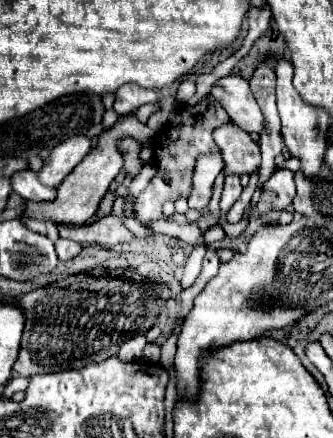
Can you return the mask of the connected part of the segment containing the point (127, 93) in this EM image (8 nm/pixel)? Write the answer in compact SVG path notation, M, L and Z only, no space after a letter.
M125 84L115 94L113 110L117 112L119 118L123 118L123 116L135 112L139 106L149 104L149 102L157 102L157 100L159 100L157 90L145 90L137 84Z

